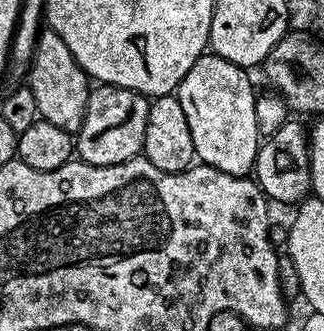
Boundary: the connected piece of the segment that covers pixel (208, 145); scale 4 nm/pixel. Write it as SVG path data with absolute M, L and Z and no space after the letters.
M205 52L199 57L197 64L193 64L193 68L189 68L185 80L181 80L177 91L181 109L185 112L185 120L189 120L189 132L193 132L196 159L202 165L212 166L221 172L229 172L229 176L250 175L255 169L257 152L261 145L254 115L257 90L251 87L247 74L248 71L244 67L225 60L220 54Z

